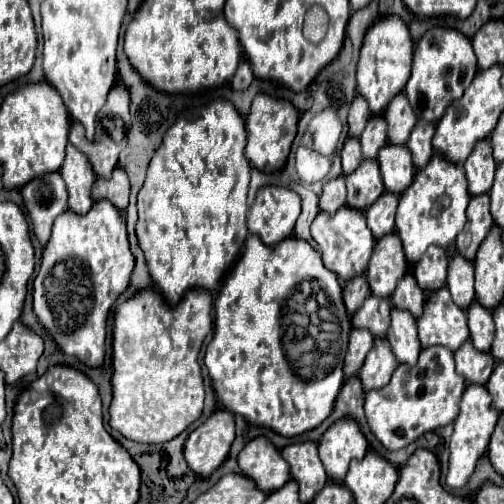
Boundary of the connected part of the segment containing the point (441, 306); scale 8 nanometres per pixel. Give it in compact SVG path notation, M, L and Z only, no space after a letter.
M439 288L425 302L423 316L417 320L417 330L421 348L445 346L455 352L469 338L465 310L453 304L447 288Z

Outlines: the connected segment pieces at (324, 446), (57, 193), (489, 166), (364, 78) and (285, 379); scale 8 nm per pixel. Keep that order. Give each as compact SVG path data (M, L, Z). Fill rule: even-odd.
M337 420L319 442L319 458L333 482L343 482L349 462L363 460L367 440L355 420Z
M59 172L45 174L31 180L23 190L23 200L33 222L33 232L37 240L45 246L51 236L53 220L67 210L67 192Z
M489 138L479 140L465 162L465 174L467 174L467 184L469 184L471 196L487 194L491 190L495 168L497 168L497 162L491 156Z
M383 16L367 30L357 64L357 94L365 96L373 114L383 114L389 100L403 92L411 74L411 56L413 40L407 24L399 16Z
M249 236L243 256L227 276L225 286L221 288L215 300L215 334L205 352L205 366L209 370L219 402L233 414L241 414L249 424L271 428L281 436L297 436L317 428L331 414L337 392L343 384L341 362L343 362L343 352L347 348L347 336L349 336L351 324L349 324L349 314L343 308L341 292L343 288L337 276L323 266L321 254L313 250L309 242L291 236L269 246L269 244L263 244L259 236ZM303 280L317 280L321 290L327 292L329 302L337 308L337 316L341 320L343 330L335 342L315 342L311 336L305 336L303 346L295 346L291 332L289 334L283 332L281 306L297 290L297 286ZM329 354L337 358L337 364L321 368L319 358Z

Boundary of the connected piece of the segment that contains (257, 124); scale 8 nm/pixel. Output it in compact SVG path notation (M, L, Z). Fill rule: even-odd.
M259 92L253 98L251 112L247 116L245 156L251 162L251 166L261 170L261 172L267 172L267 174L281 170L287 162L289 152L291 152L291 144L293 144L293 138L297 134L297 122L299 122L299 112L295 110L295 106L289 100L277 100L269 94ZM249 128L251 128L251 132L249 132Z

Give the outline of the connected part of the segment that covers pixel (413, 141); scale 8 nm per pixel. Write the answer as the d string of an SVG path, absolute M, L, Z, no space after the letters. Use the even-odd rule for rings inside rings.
M419 120L409 136L407 148L413 154L413 164L417 168L425 168L425 164L429 162L429 158L433 156L433 146L431 146L431 138L435 132L435 124L429 124L427 120Z

